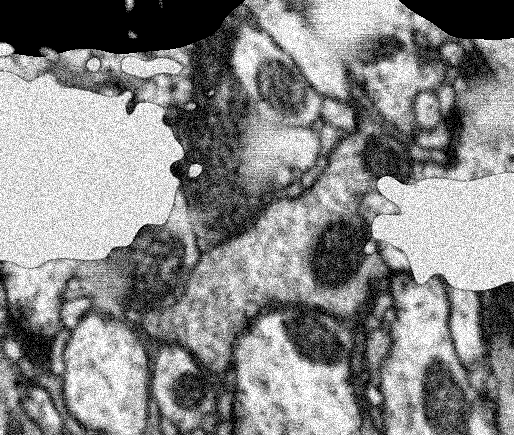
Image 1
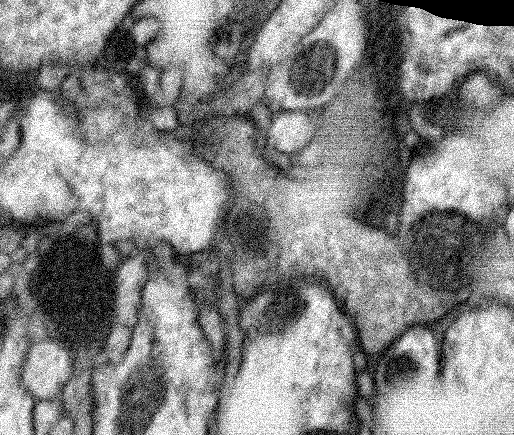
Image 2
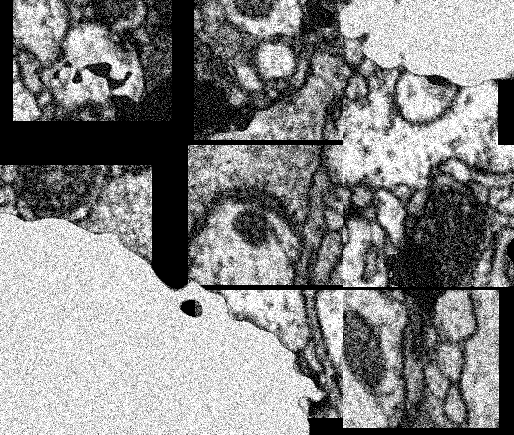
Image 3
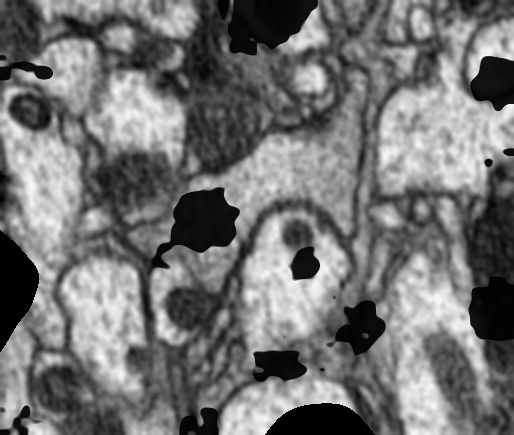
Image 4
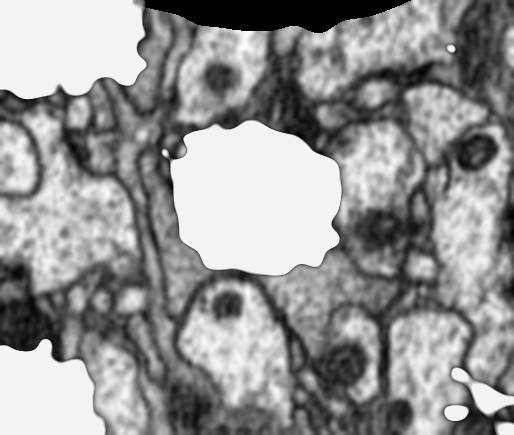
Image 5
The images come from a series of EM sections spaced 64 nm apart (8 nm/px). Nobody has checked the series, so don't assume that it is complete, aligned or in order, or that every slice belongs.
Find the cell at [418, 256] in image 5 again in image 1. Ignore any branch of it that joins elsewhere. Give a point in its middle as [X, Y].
[72, 313]

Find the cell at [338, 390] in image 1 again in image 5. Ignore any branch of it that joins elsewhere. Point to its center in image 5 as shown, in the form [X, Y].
[231, 332]

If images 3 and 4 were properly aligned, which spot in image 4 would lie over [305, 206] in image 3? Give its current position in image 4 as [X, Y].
[350, 221]

